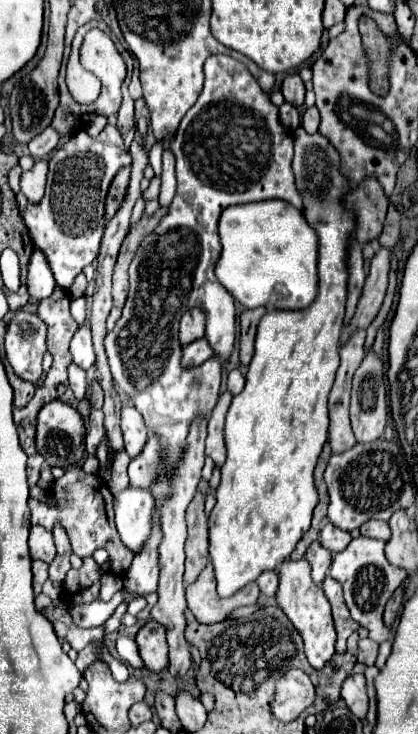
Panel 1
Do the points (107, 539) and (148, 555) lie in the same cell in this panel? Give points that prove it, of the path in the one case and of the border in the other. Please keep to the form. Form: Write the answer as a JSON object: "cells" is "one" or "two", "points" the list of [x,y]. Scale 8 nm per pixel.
{"cells":"two","points":[[123,576],[125,576],[126,571],[130,569],[131,562],[135,554]]}

